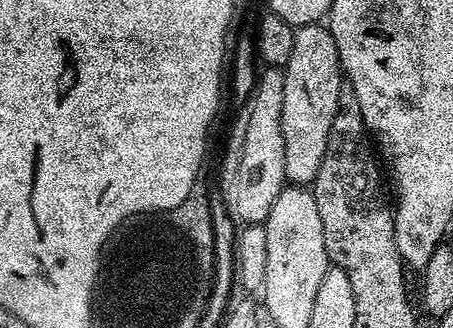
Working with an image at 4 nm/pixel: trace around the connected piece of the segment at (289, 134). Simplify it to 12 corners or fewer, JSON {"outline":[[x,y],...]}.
{"outline":[[325,24],[297,26],[284,68],[284,171],[310,187],[344,74]]}

